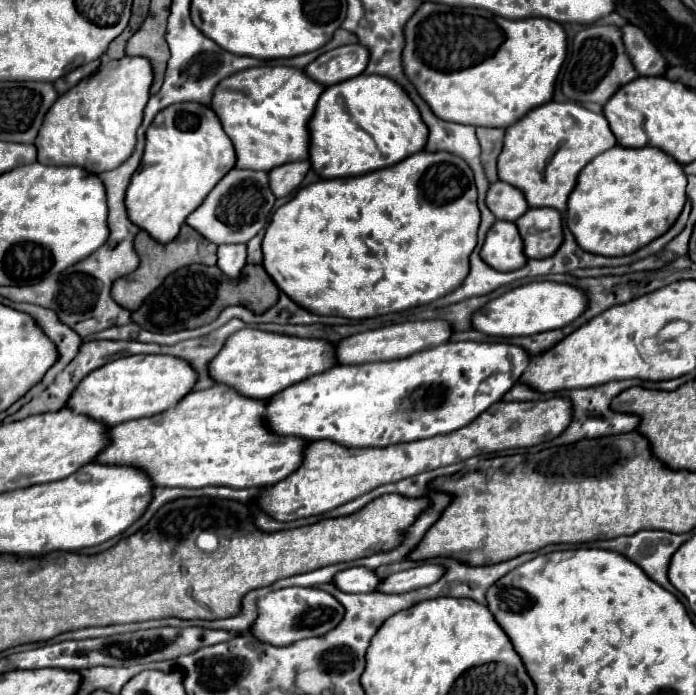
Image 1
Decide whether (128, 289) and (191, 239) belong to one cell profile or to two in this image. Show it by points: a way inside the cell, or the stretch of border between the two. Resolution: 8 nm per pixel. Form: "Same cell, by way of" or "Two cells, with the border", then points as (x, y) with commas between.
Same cell, by way of (129, 289)

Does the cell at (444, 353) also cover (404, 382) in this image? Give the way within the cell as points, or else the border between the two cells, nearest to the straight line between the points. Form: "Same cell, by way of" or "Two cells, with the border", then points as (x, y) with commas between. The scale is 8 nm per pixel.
Same cell, by way of (403, 375)

